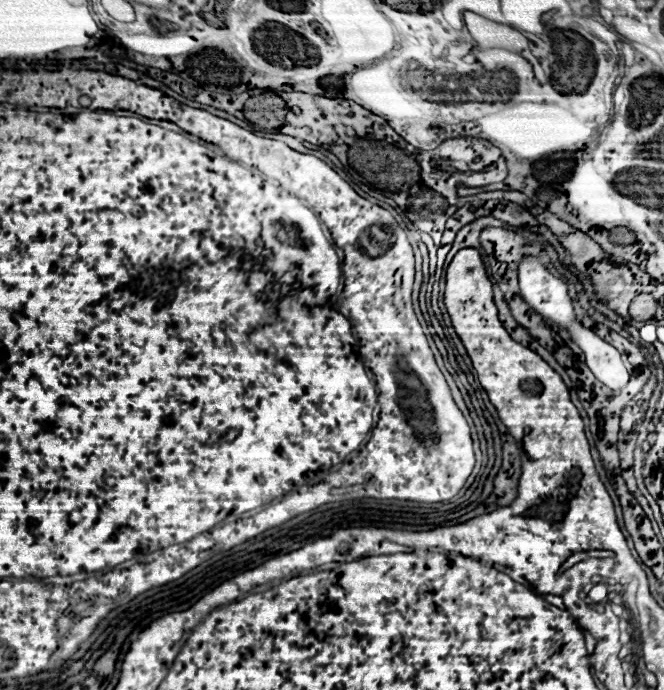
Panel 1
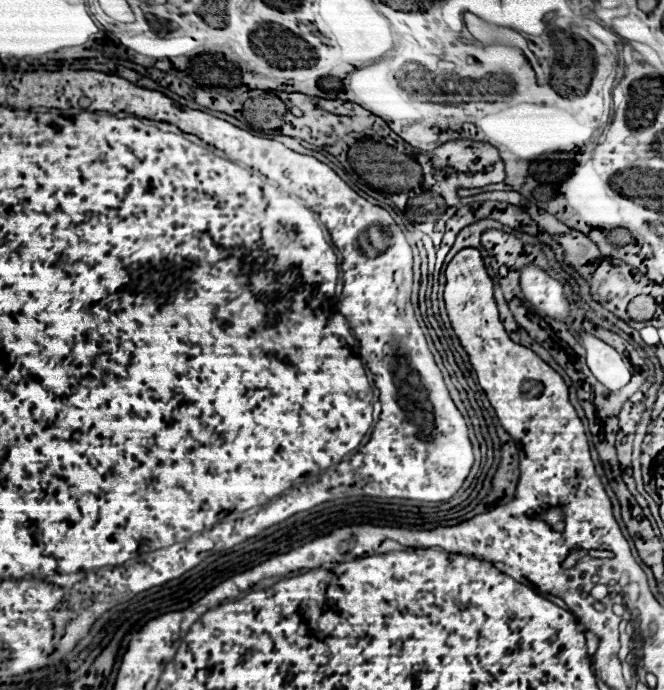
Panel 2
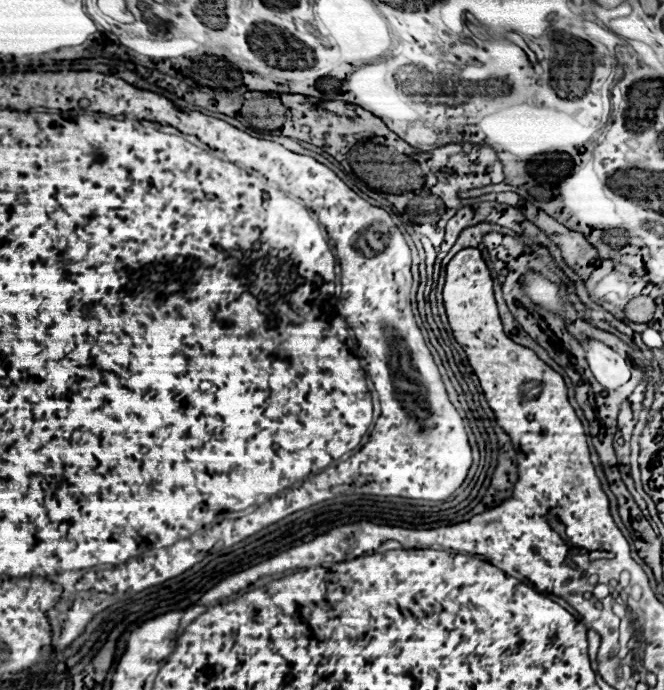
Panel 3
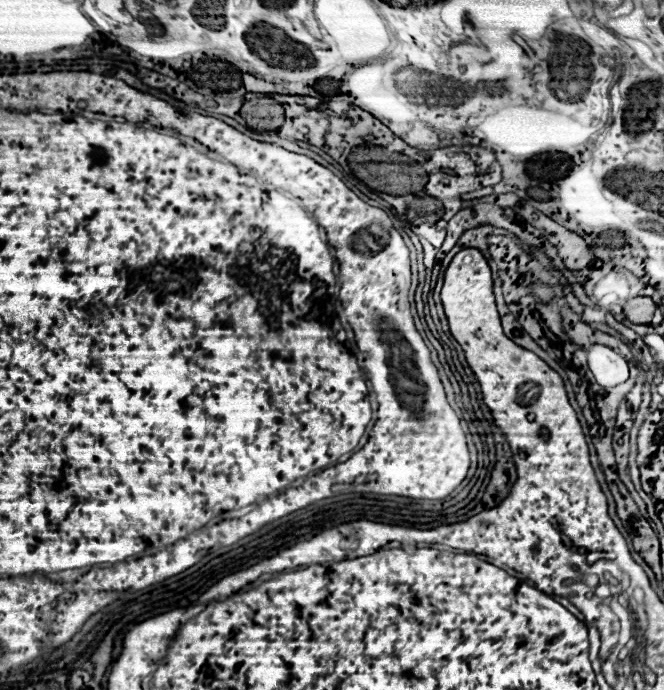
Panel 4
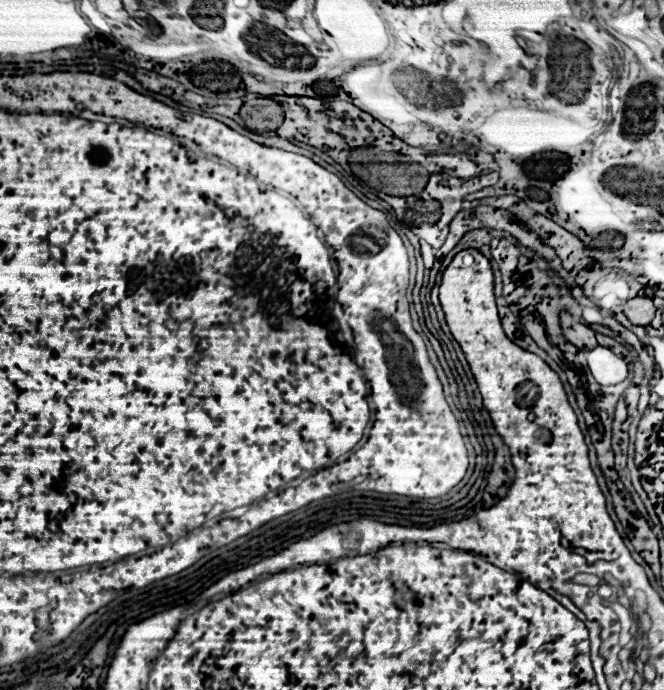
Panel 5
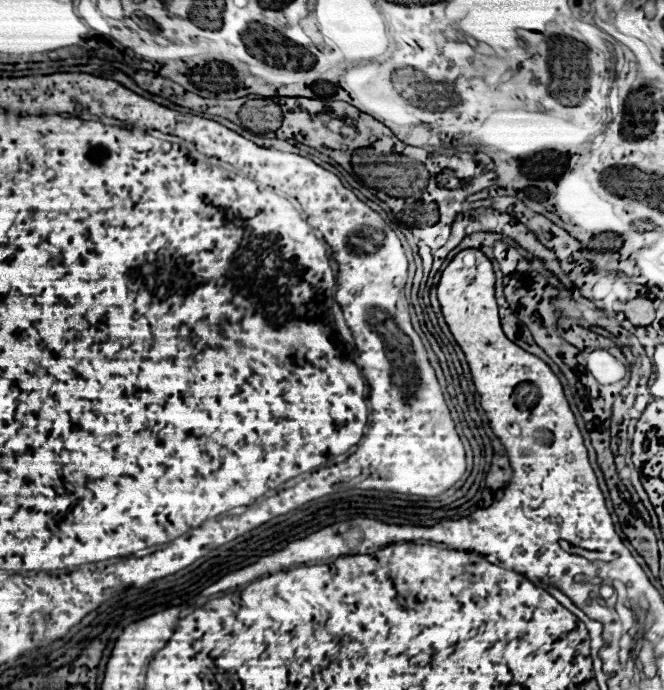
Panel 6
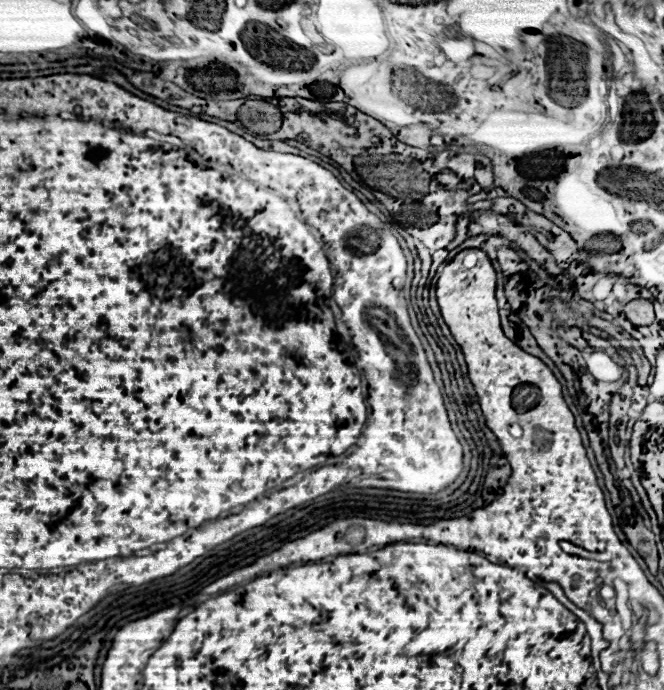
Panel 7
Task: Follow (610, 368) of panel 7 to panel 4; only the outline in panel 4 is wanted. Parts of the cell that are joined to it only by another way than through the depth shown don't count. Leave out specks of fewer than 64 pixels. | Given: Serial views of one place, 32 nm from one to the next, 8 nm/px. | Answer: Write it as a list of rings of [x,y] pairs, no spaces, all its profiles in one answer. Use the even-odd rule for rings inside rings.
[[[594,344],[588,350],[588,366],[600,386],[618,386],[628,380],[628,364],[622,356],[602,344]]]

